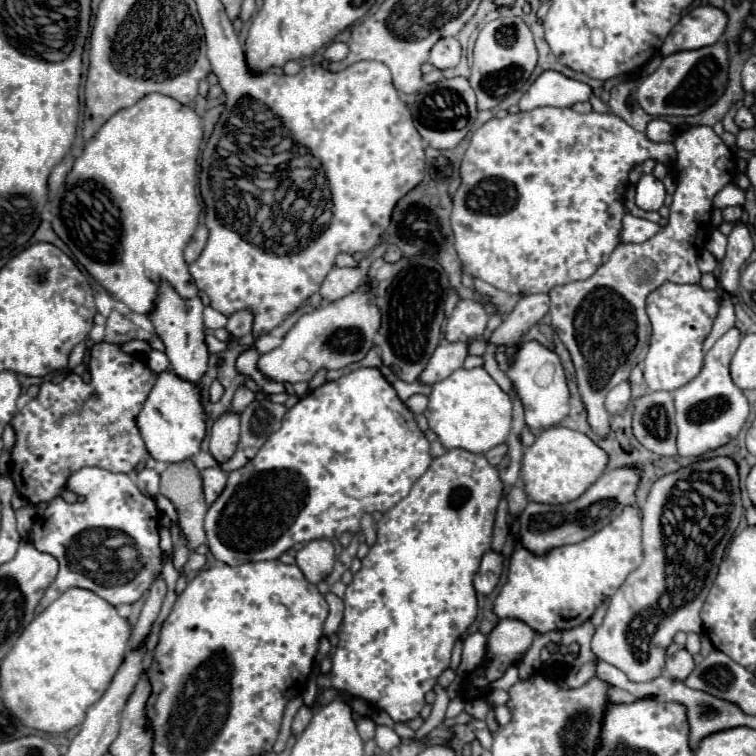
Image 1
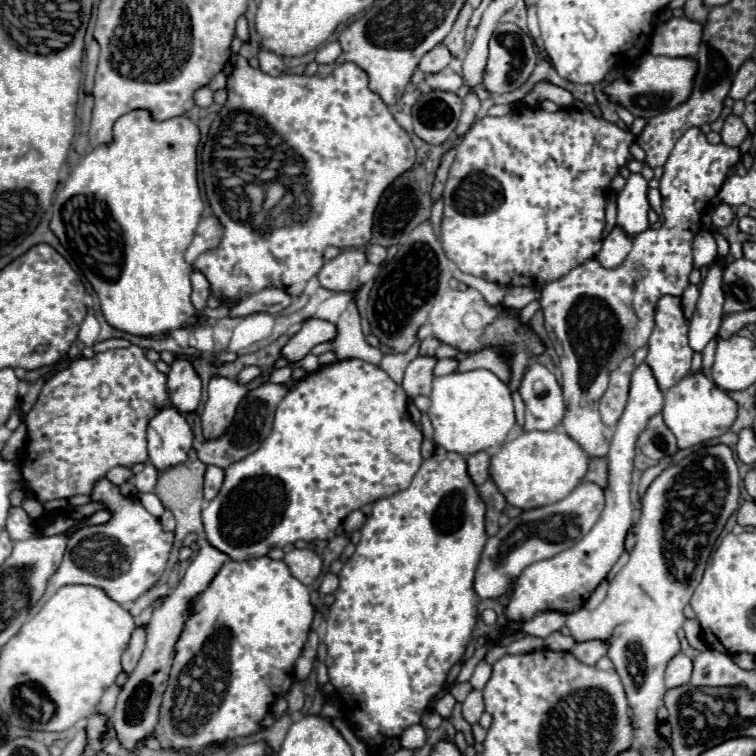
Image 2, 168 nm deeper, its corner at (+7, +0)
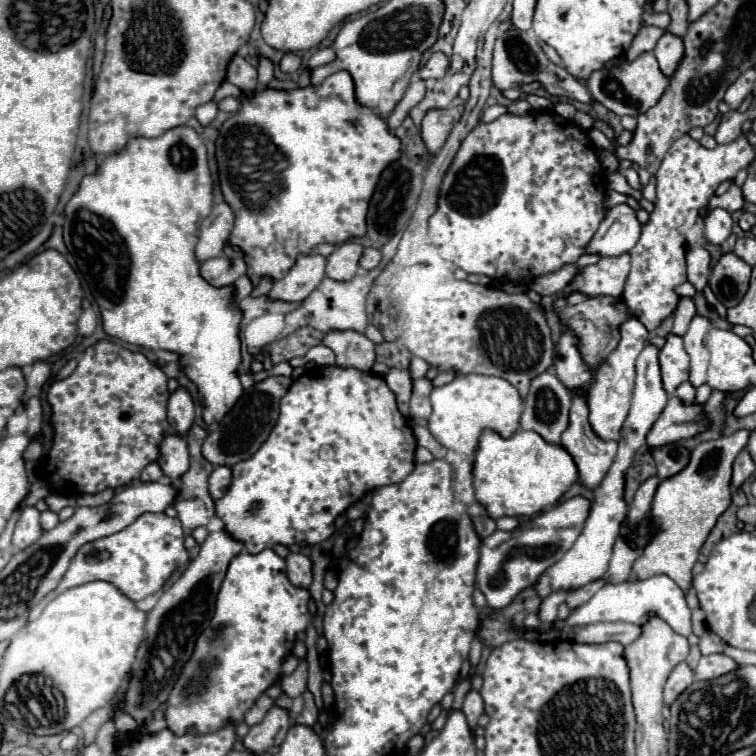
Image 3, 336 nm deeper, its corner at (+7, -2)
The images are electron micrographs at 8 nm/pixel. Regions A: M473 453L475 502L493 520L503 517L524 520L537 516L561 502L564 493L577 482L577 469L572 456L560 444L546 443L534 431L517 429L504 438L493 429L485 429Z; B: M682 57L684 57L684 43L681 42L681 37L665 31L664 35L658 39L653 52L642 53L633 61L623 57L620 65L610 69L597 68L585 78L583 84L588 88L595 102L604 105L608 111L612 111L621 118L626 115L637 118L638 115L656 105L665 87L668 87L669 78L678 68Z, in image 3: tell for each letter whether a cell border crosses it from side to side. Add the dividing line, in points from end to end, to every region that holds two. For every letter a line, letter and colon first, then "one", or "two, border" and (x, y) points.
A: one
B: two, border (653, 51), (653, 56), (659, 69), (668, 78)

